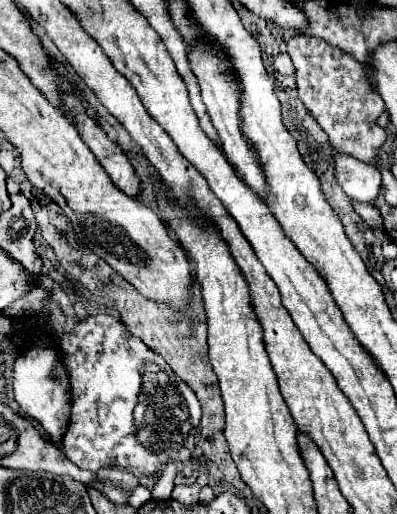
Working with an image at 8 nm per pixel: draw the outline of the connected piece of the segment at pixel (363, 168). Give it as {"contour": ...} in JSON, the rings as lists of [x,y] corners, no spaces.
{"contour":[[[335,154],[333,160],[335,160],[335,180],[345,194],[351,200],[375,202],[375,196],[379,194],[381,186],[379,170],[371,168],[371,164],[351,160],[351,156],[343,154]]]}

